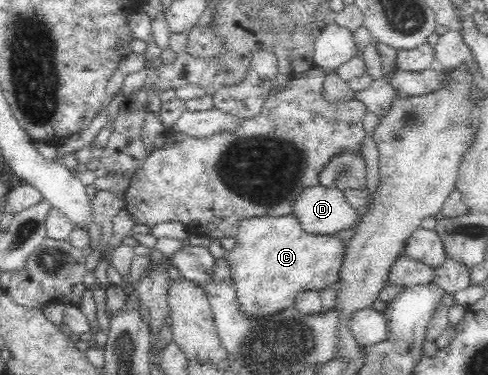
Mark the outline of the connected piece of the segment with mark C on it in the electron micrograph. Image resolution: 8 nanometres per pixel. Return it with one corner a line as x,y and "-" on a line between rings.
293,213
285,216
265,215
243,219
239,223
235,247
228,259
241,311
255,319
269,317
289,306
294,306
299,292
309,290
321,292
327,287
336,287
340,280
346,244
347,240
343,240
339,232
335,234
307,232
300,224
300,219

